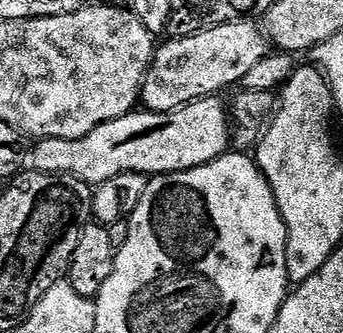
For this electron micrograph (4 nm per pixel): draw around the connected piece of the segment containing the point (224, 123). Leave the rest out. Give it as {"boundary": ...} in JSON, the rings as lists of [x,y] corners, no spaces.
{"boundary":[[[218,96],[202,98],[167,114],[147,109],[142,114],[131,112],[108,124],[100,124],[88,136],[76,140],[43,138],[32,150],[33,169],[40,174],[64,174],[67,178],[97,184],[124,172],[169,176],[206,166],[231,149],[232,118],[222,100]]]}

